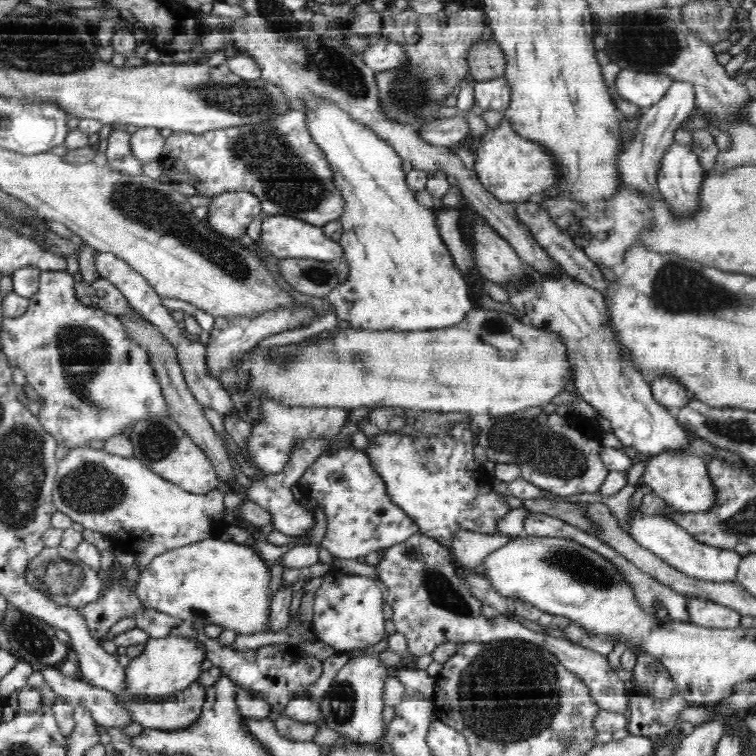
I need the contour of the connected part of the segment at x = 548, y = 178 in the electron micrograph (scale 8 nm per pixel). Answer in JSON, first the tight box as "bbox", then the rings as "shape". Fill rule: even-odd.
{"bbox":[474,119,556,203],"shape":[[[502,119],[496,128],[488,129],[481,138],[476,140],[476,145],[474,170],[484,188],[499,201],[522,203],[530,200],[532,194],[540,194],[548,188],[556,188],[556,163],[552,164],[552,156],[548,156],[548,152],[544,152],[544,147],[540,148],[540,144],[532,144],[532,141],[520,137],[516,131],[512,130],[508,119]]]}

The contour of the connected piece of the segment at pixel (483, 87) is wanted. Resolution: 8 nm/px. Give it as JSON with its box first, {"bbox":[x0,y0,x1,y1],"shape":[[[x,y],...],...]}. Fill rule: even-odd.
{"bbox":[475,77,512,111],"shape":[[[504,77],[488,81],[475,81],[475,103],[484,111],[499,111],[509,108],[512,89]]]}

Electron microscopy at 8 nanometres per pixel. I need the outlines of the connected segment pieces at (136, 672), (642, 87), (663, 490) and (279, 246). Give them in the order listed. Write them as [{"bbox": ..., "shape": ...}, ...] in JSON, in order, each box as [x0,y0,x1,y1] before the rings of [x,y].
[{"bbox":[125,636,208,701],"shape":[[[194,636],[150,637],[145,642],[142,654],[131,659],[125,667],[125,690],[129,696],[137,696],[141,700],[160,701],[164,696],[188,688],[198,679],[207,654],[208,650],[199,645]]]},{"bbox":[613,69,675,108],"shape":[[[622,69],[618,73],[613,90],[617,91],[622,100],[644,108],[657,104],[673,83],[675,81],[668,76]]]},{"bbox":[640,451,718,513],"shape":[[[664,451],[652,455],[645,464],[640,478],[642,485],[650,486],[652,493],[658,495],[666,504],[682,513],[706,513],[717,501],[718,492],[712,484],[708,472],[708,459],[689,453],[676,454],[676,451]]]},{"bbox":[260,216,343,261],"shape":[[[262,216],[260,243],[278,259],[307,258],[319,261],[333,261],[343,254],[341,244],[330,240],[324,234],[322,227],[308,224],[292,216]]]}]

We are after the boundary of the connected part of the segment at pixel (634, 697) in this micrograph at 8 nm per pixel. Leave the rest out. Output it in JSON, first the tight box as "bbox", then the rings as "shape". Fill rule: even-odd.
{"bbox":[627,693,690,739],"shape":[[[628,693],[628,701],[627,730],[636,736],[653,739],[670,732],[679,722],[682,710],[690,706],[678,693],[668,699]]]}

